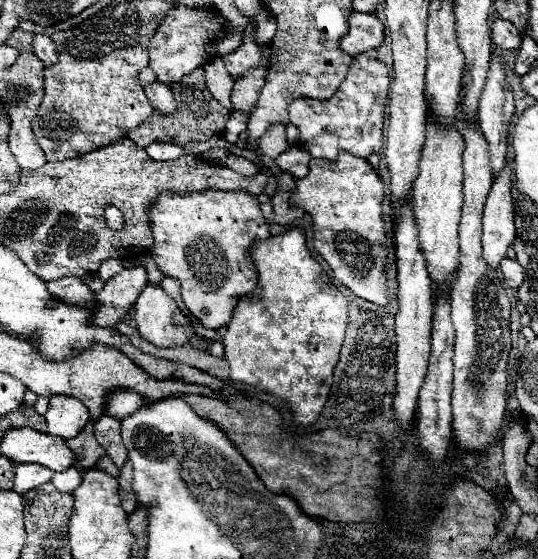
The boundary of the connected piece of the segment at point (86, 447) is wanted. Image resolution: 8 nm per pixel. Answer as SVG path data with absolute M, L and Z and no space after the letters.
M88 423L88 425L80 431L78 437L68 439L66 445L68 445L76 455L82 457L82 461L80 461L76 467L78 467L78 469L84 469L84 471L90 469L92 465L96 465L96 461L106 455L106 451L102 451L102 447L98 445L98 441L94 439L92 423Z

